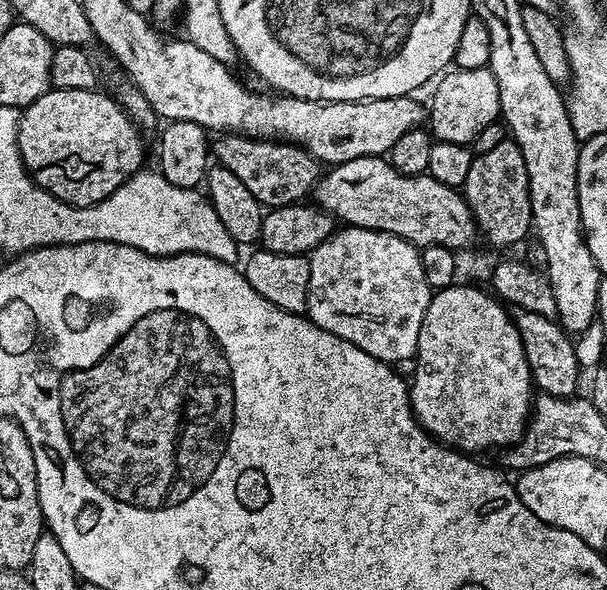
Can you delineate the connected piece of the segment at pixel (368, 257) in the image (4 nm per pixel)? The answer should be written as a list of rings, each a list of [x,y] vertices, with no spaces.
[[[347,227],[342,231],[332,233],[329,240],[309,254],[311,270],[306,316],[317,327],[361,347],[361,351],[373,355],[378,361],[410,362],[419,351],[421,323],[433,296],[431,284],[425,279],[421,267],[420,250],[403,237],[378,233],[376,229]]]

